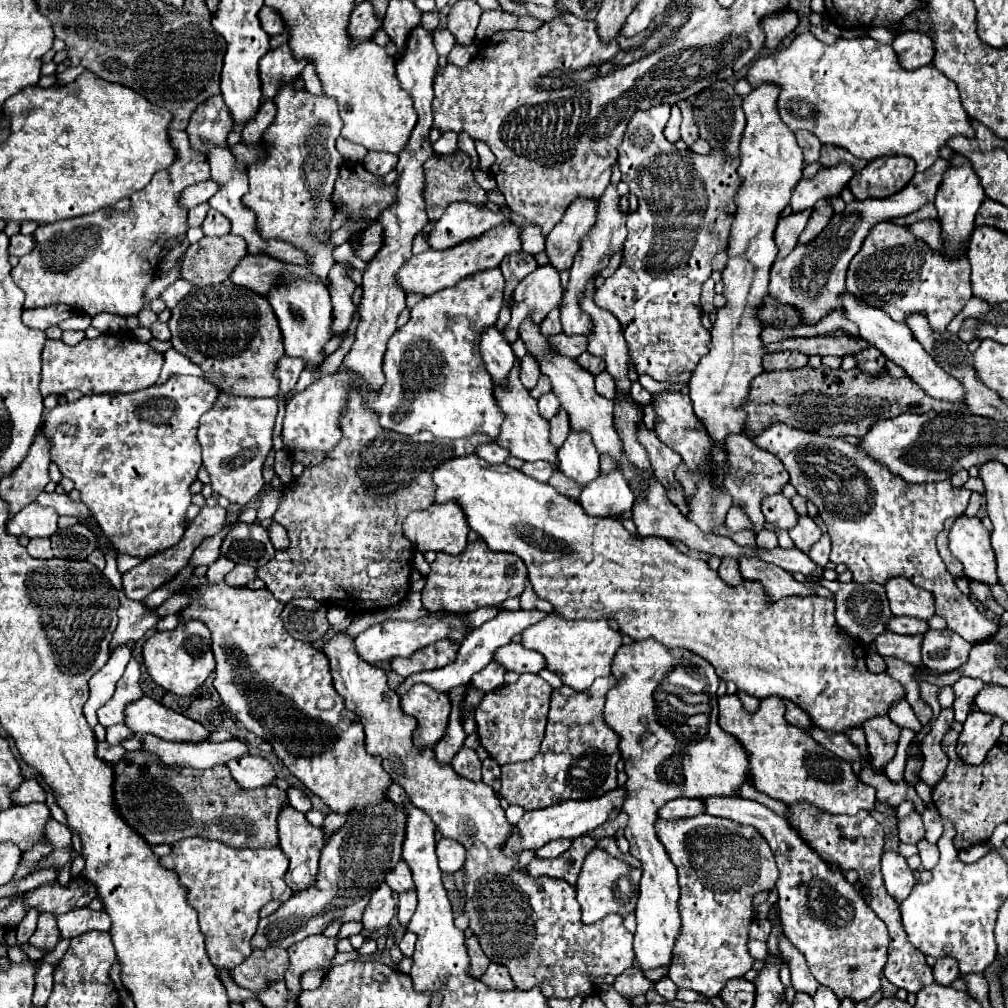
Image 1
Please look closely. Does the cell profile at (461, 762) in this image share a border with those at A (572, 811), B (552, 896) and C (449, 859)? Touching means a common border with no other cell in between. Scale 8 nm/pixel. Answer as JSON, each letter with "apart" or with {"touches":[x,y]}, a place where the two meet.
{"A":"apart","B":{"touches":[463,777]},"C":"apart"}

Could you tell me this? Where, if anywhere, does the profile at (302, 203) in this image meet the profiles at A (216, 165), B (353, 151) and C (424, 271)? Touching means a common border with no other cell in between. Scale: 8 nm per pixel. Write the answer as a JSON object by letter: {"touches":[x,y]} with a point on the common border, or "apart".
{"A":{"touches":[248,209]},"B":{"touches":[337,148]},"C":"apart"}

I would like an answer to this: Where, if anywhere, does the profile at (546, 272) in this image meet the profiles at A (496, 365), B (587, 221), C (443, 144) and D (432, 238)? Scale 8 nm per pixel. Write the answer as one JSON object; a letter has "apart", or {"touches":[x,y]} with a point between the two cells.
{"A":{"touches":[505,338]},"B":{"touches":[554,267]},"C":"apart","D":"apart"}

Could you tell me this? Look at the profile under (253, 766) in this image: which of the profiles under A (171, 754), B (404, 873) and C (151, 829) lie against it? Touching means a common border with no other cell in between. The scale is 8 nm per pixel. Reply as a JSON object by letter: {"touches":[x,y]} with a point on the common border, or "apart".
{"A":{"touches":[238,757]},"B":"apart","C":{"touches":[239,784]}}

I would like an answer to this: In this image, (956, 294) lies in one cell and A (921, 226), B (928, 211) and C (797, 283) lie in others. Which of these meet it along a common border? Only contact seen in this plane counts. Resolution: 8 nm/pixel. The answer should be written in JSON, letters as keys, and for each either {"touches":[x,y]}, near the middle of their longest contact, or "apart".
{"A":{"touches":[921,240]},"B":{"touches":[895,224]},"C":{"touches":[859,250]}}

